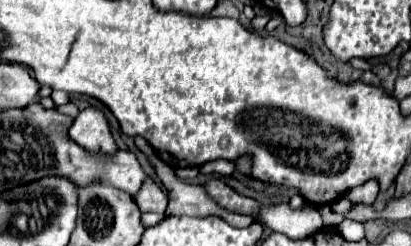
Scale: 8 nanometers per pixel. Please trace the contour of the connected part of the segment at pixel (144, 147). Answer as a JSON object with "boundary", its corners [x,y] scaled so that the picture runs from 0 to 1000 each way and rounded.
{"boundary":[[[328,557],[333,598],[358,630],[367,671],[377,671],[382,711],[392,744],[411,776],[411,841],[401,874],[460,874],[460,882],[504,882],[504,874],[533,874],[543,882],[562,923],[601,923],[616,907],[616,882],[606,874],[582,874],[582,866],[557,866],[538,850],[523,817],[504,809],[494,760],[484,752],[460,752],[445,728],[426,720],[421,679],[397,663],[367,606],[367,589],[353,565]]]}

